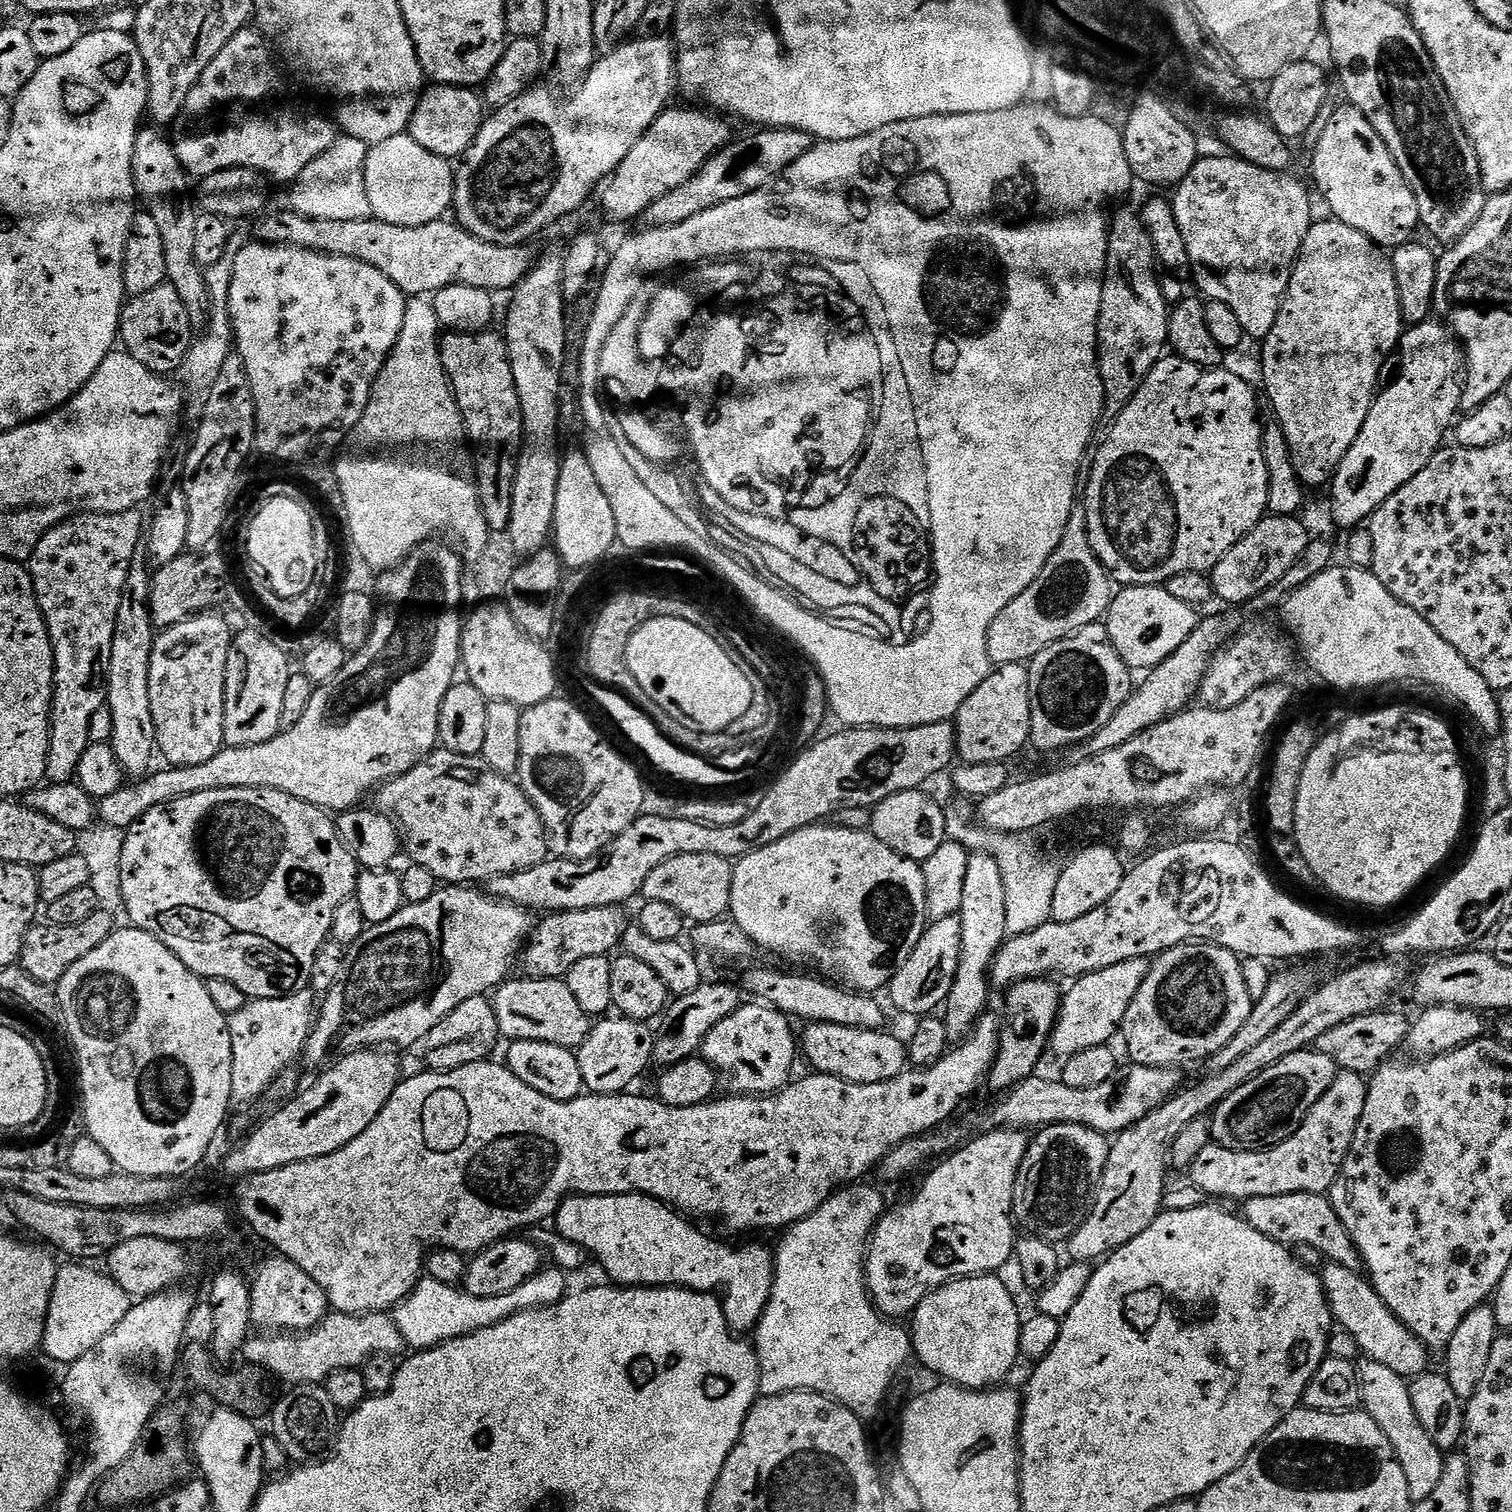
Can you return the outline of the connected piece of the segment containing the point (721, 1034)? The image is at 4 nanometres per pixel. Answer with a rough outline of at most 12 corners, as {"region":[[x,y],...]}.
{"region":[[745,1003],[699,1049],[729,1093],[787,1088],[789,1017]]}

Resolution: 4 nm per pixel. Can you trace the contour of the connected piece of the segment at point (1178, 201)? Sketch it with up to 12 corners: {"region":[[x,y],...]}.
{"region":[[1198,159],[1170,200],[1208,302],[1263,341],[1314,223],[1288,170]]}

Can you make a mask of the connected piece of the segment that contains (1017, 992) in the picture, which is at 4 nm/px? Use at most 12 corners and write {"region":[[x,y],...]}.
{"region":[[1048,978],[1007,989],[996,1094],[1037,1071],[1060,1012]]}

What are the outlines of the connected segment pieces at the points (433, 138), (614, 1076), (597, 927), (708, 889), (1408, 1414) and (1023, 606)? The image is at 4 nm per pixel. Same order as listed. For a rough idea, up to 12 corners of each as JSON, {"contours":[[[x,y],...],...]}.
{"contours":[[[432,86],[410,134],[452,162],[467,153],[485,119],[475,91]],[[593,1023],[576,1052],[585,1089],[615,1096],[653,1063],[649,1025]],[[621,907],[543,917],[524,948],[531,979],[563,979],[611,955],[630,926]],[[676,855],[646,878],[645,901],[693,925],[732,906],[733,861]],[[1367,1358],[1359,1403],[1386,1434],[1412,1503],[1434,1494],[1445,1453],[1409,1381]],[[1069,527],[994,618],[993,665],[1024,664],[1097,623],[1114,584]]]}

